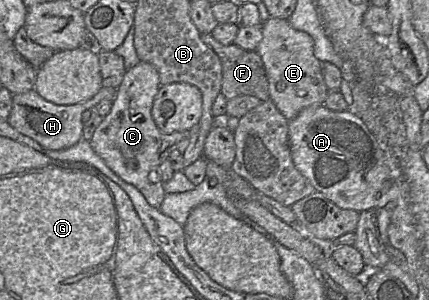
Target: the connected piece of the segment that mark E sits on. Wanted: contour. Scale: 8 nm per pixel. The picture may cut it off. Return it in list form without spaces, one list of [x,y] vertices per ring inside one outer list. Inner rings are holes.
[[[271,17],[262,24],[262,40],[256,52],[265,67],[270,99],[287,120],[292,120],[307,107],[323,105],[329,90],[323,78],[321,62],[314,55],[314,41],[309,34],[293,28],[289,20]]]

